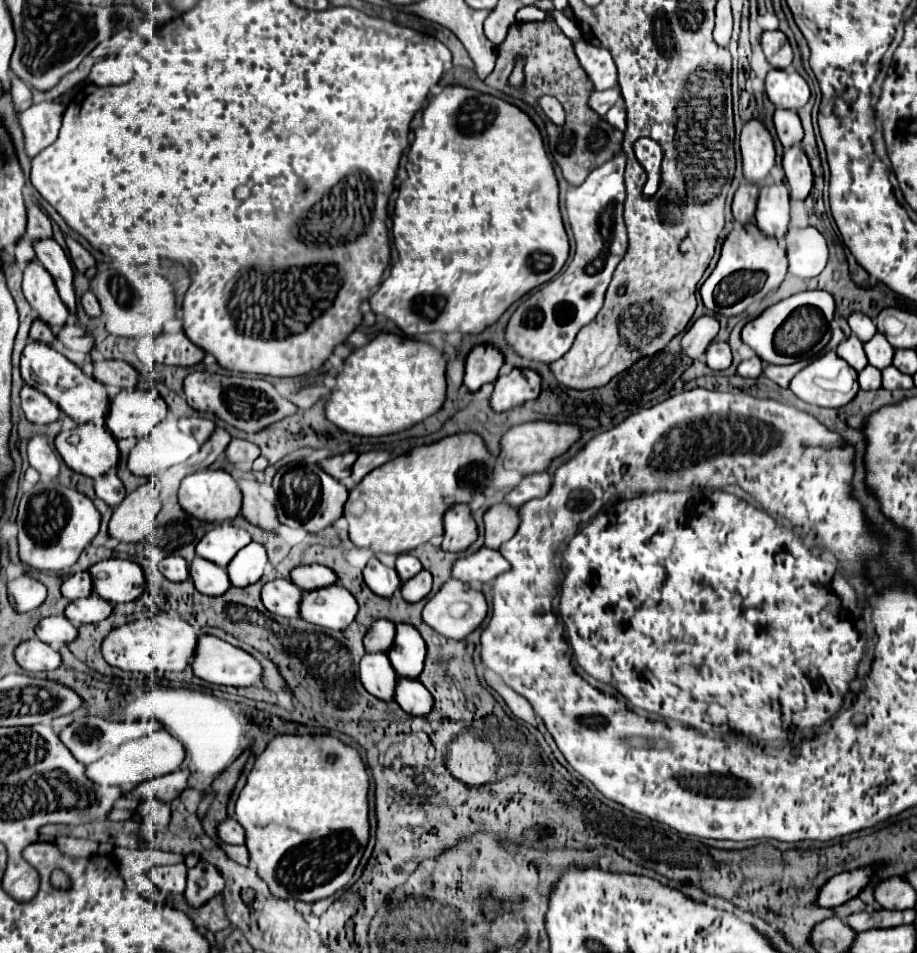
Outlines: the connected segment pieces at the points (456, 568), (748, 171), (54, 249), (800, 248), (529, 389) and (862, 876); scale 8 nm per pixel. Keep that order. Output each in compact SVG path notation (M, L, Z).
M481 547L479 551L457 559L451 567L451 577L467 585L477 585L477 583L489 583L497 575L509 569L511 569L509 561L499 551Z
M757 119L745 123L741 131L741 155L745 181L761 185L775 165L775 145L769 131Z
M55 239L37 241L37 243L33 243L33 247L35 247L37 259L41 261L41 265L55 279L61 301L67 305L69 313L75 315L77 307L75 307L75 289L73 289L73 267L71 267L65 251L61 249L61 245Z
M791 229L787 233L787 261L789 273L799 279L817 277L827 265L827 243L825 237L813 229Z
M513 369L509 375L497 377L489 405L495 413L503 413L537 399L539 391L541 377L535 371L527 369L527 375L523 375L521 369Z
M871 865L871 867L859 867L853 871L845 871L839 873L835 877L831 877L819 891L819 899L817 903L821 907L837 907L847 903L849 899L857 897L865 885L869 885L873 873L879 869L879 865Z

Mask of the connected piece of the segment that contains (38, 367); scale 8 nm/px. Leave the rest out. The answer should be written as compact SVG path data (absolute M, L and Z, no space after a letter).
M31 341L25 345L23 355L21 355L21 377L25 379L27 385L39 389L51 401L55 401L59 405L59 409L63 413L67 413L79 425L89 423L89 421L97 419L99 415L101 415L101 419L107 417L109 395L105 391L105 385L93 377L87 377L75 363L71 363L65 355L61 355L47 343Z

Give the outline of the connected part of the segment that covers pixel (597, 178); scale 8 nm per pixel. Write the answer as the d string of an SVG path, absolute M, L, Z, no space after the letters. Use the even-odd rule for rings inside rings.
M619 151L613 159L593 169L579 187L567 191L565 205L575 237L575 255L563 267L561 275L543 283L537 291L525 297L511 315L505 329L505 341L519 357L539 363L553 363L561 359L571 349L577 331L601 309L611 275L627 247L627 231L623 223L625 161L625 153Z

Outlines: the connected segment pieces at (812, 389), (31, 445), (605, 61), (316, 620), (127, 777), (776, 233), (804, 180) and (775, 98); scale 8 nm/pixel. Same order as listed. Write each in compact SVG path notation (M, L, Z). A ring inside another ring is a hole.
M835 351L825 353L823 357L815 359L811 365L807 365L805 369L801 369L793 379L789 389L803 399L805 403L811 405L819 405L819 407L843 407L847 405L859 391L859 383L857 383L857 371L845 363Z
M41 431L33 433L33 437L27 443L27 459L29 459L29 465L37 469L43 479L51 479L59 473L59 461L53 449L49 449L47 435Z
M575 43L575 53L581 67L589 75L595 91L607 91L617 87L615 63L607 49L599 49L589 43Z
M341 585L309 591L301 601L301 619L335 631L349 627L355 621L357 611L355 597Z
M155 731L155 733L149 733L141 739L127 741L117 751L107 753L99 761L87 765L85 775L91 783L101 785L101 787L113 785L113 787L121 787L121 789L133 789L143 781L173 773L175 769L179 769L183 757L185 757L183 745L175 737L171 737L167 731ZM127 783L133 783L133 785L127 785Z
M785 183L763 185L759 193L755 225L761 233L783 241L789 223L789 191Z
M793 145L785 151L783 171L785 171L785 179L789 183L791 199L805 199L813 185L813 173L811 173L809 159L799 145Z
M771 69L765 79L765 91L775 107L797 111L809 101L807 81L793 69Z

